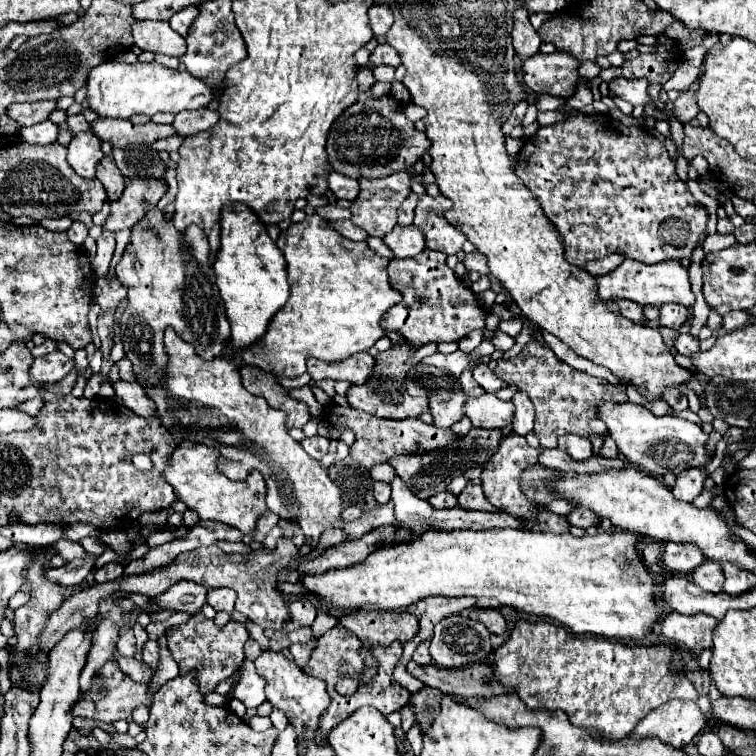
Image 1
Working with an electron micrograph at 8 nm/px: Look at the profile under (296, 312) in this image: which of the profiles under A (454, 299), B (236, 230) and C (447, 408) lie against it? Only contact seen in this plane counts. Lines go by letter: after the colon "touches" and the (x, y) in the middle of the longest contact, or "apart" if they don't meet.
A: touches (395, 303)
B: touches (279, 309)
C: apart

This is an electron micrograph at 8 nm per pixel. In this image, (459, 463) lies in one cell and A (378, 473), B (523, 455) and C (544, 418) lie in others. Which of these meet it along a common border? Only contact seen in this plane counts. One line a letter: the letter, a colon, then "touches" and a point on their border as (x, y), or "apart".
A: touches (392, 467)
B: touches (495, 453)
C: apart

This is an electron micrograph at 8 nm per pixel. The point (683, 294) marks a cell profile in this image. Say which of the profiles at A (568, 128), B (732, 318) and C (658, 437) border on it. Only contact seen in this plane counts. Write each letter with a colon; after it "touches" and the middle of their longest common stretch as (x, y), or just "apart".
A: touches (651, 264)
B: apart
C: apart

